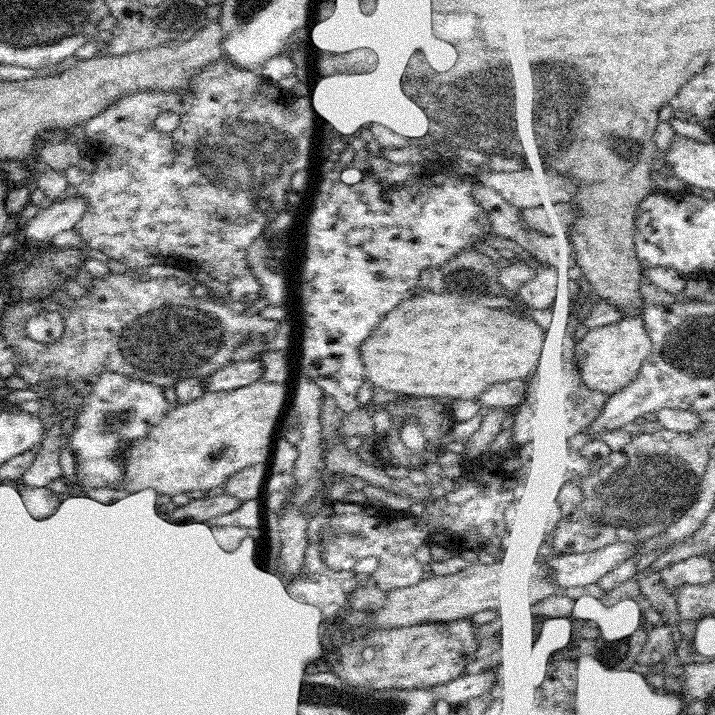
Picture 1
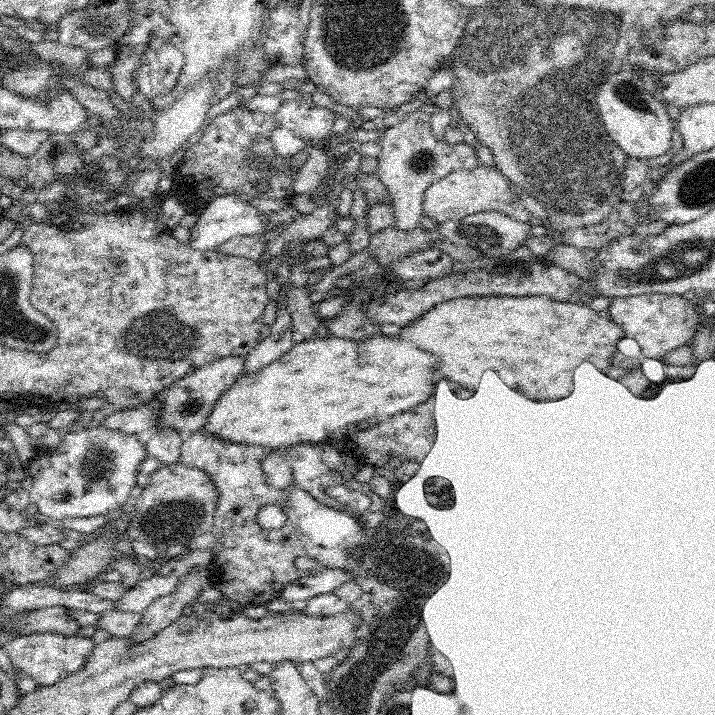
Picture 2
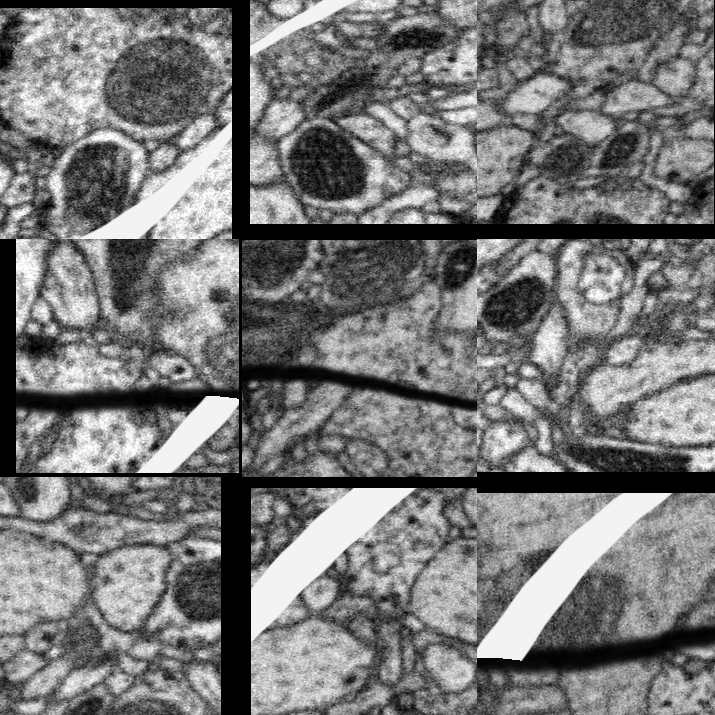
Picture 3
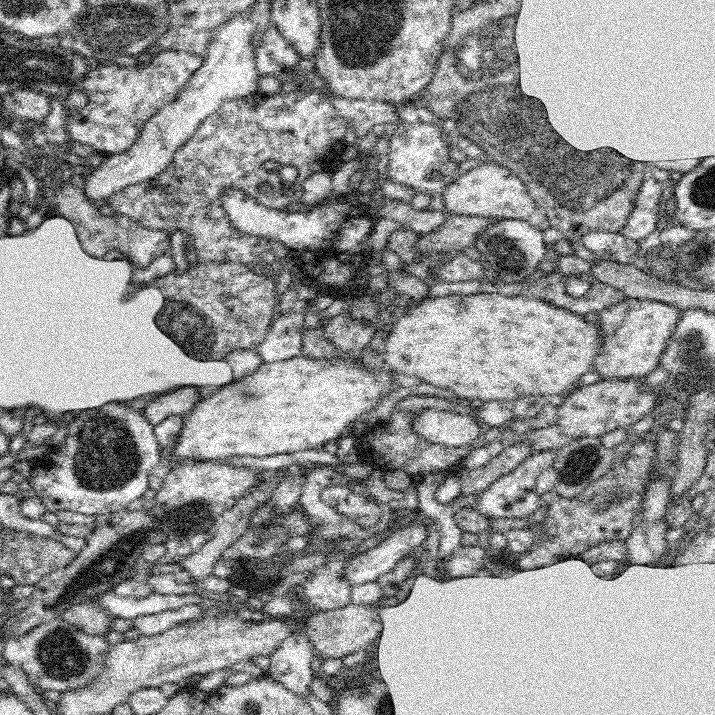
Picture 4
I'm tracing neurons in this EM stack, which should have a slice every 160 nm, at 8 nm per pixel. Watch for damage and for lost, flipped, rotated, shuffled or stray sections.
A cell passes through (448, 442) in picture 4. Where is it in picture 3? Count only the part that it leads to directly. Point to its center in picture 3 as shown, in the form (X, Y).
(452, 670)

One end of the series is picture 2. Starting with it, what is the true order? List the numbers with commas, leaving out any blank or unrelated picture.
2, 4, 3, 1

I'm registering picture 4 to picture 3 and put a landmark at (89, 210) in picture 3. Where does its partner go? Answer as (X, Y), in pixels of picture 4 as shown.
(105, 466)

